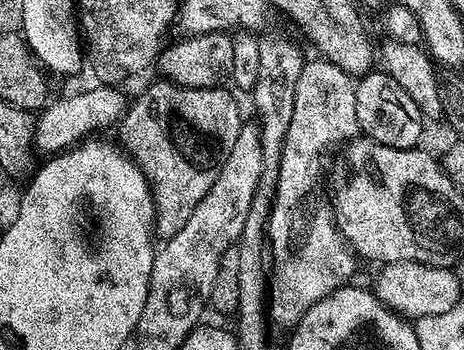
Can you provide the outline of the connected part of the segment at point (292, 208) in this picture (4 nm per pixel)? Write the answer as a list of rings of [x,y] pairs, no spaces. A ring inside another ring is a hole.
[[[323,59],[305,60],[294,93],[294,116],[280,152],[276,194],[272,197],[266,230],[270,250],[268,313],[271,322],[285,331],[295,327],[314,303],[326,299],[336,289],[345,288],[356,273],[358,258],[336,226],[336,210],[326,188],[326,174],[330,169],[328,152],[339,150],[359,133],[353,74]]]

